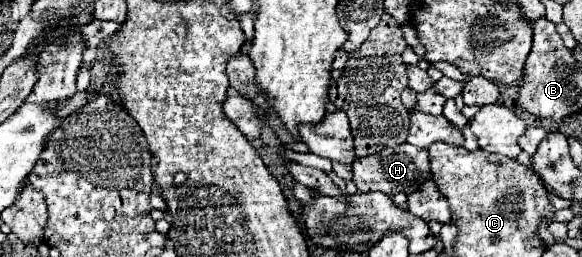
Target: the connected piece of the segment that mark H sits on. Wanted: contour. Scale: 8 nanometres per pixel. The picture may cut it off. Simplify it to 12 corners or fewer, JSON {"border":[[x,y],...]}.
{"border":[[398,144],[352,164],[358,192],[414,192],[426,148]]}

